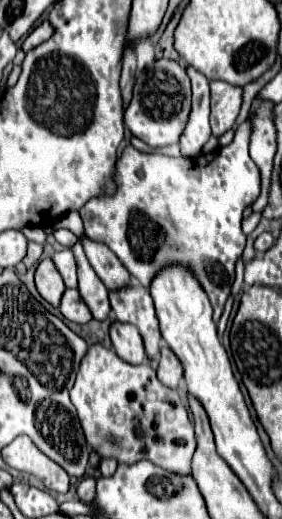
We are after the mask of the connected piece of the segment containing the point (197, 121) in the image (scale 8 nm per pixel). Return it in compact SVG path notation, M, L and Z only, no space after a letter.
M187 67L193 85L193 109L189 115L189 123L181 135L181 155L195 157L201 153L201 147L211 137L210 87L207 77L203 77L193 67Z

